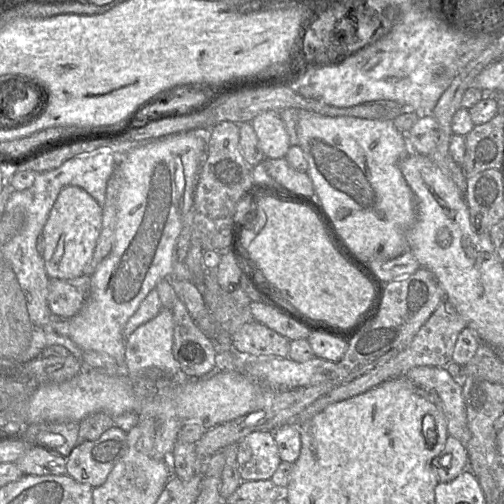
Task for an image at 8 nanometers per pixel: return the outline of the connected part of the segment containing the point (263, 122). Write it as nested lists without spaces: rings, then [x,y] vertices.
[[[262,112],[251,123],[265,157],[270,159],[284,158],[291,144],[279,112]]]

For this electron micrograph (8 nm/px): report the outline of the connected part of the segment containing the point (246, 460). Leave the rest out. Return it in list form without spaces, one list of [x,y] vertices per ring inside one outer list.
[[[254,431],[238,442],[238,470],[242,481],[269,480],[281,463],[274,434]]]

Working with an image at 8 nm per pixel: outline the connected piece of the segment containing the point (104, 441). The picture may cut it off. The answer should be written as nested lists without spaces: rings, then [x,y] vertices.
[[[117,426],[95,440],[75,446],[66,461],[67,475],[92,488],[102,485],[127,451],[127,433]]]

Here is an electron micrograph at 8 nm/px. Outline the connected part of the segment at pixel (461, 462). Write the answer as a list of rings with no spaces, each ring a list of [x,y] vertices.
[[[448,436],[444,449],[432,460],[432,469],[438,482],[454,480],[461,472],[468,469],[466,448],[453,436]]]

